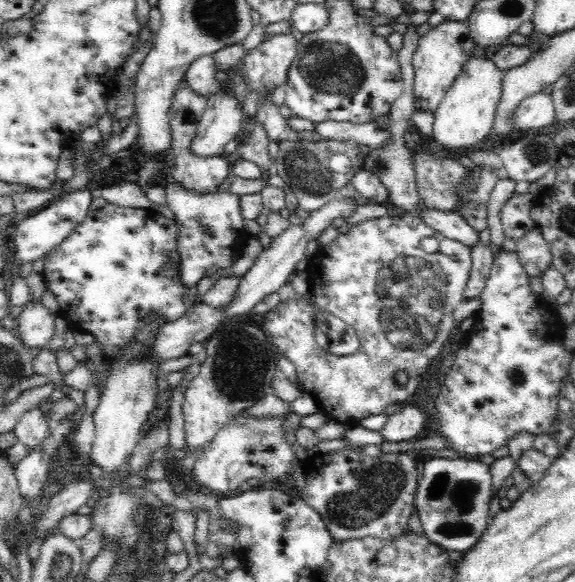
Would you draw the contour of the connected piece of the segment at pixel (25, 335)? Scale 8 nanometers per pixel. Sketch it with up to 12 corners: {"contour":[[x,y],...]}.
{"contour":[[41,300],[22,305],[16,335],[26,349],[54,336],[56,316]]}

